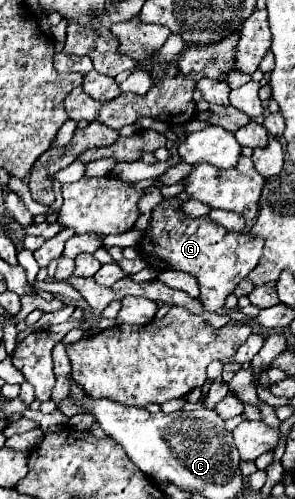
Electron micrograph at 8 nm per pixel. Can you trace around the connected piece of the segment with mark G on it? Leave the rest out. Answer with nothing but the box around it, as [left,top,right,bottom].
[139,197,265,311]

